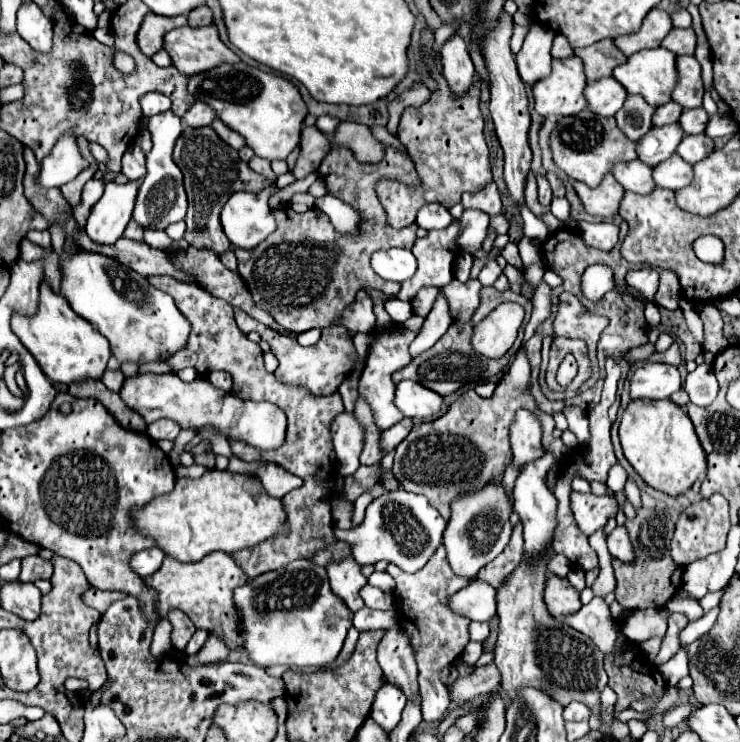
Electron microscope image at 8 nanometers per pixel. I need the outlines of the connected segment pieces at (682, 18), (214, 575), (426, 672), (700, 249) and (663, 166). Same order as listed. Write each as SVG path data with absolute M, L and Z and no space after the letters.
M678 10L678 12L672 12L672 24L674 24L674 28L690 28L692 18L690 18L688 10Z
M212 552L198 562L182 564L170 556L164 558L164 564L152 574L144 578L146 584L156 590L156 612L160 618L166 618L170 610L182 610L196 628L206 628L208 632L216 632L230 650L242 648L242 640L238 636L240 616L234 608L234 588L244 586L248 582L246 574L234 564L232 556L226 552Z
M440 546L436 550L440 554L440 560L432 558L422 570L414 574L404 574L396 566L388 564L386 572L396 580L396 612L398 612L398 621L401 628L408 634L412 640L412 646L416 648L416 662L418 665L418 684L422 697L422 714L426 722L438 722L446 716L450 698L448 690L440 682L440 672L443 667L453 663L463 653L466 644L468 644L470 622L446 606L446 598L458 592L460 588L468 586L470 580L454 576L448 560L446 560L446 550Z
M700 236L700 238L694 242L694 250L696 250L696 256L698 256L702 262L718 264L718 262L722 262L722 258L724 258L724 244L722 244L722 240L716 238L716 236Z
M672 154L672 158L652 168L652 178L660 188L680 190L692 182L692 166L684 162L678 154Z

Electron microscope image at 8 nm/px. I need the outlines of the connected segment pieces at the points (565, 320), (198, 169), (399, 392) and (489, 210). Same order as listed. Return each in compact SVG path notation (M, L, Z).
M562 292L560 296L560 306L558 306L558 316L554 320L554 332L558 336L566 336L566 338L580 338L584 340L588 348L588 357L592 362L592 370L594 376L592 380L585 382L580 392L583 392L594 386L598 380L598 358L596 356L596 346L602 330L608 326L608 318L600 316L588 308L584 308L584 304L572 294L572 292Z
M186 128L174 146L174 162L184 174L184 188L188 194L186 234L184 240L194 248L208 248L218 256L230 250L230 240L224 236L220 226L220 210L226 200L238 192L260 192L268 186L266 178L256 174L246 162L238 158L238 152L224 144L218 134L210 128Z
M398 382L396 384L396 408L408 418L426 418L434 416L440 410L442 396L420 386L418 382Z
M490 182L482 192L476 192L476 194L464 194L464 196L462 196L462 206L464 206L464 208L476 208L476 210L482 210L482 212L486 212L488 216L500 214L502 202L500 202L500 194L498 194L496 184Z

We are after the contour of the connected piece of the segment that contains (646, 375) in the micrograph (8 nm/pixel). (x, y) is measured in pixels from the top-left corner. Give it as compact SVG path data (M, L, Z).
M646 364L638 368L630 380L632 400L664 400L682 388L682 378L676 366Z

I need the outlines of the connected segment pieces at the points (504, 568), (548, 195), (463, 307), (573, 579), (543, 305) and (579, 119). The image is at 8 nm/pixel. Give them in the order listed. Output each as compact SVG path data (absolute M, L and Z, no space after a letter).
M518 524L512 532L508 548L504 548L504 552L496 560L484 566L478 572L478 578L488 580L488 584L498 588L502 584L502 578L508 576L522 562L522 558L524 558L524 538L522 538L522 526Z
M536 176L536 180L538 180L538 200L540 200L540 204L548 206L552 200L552 188L544 176Z
M452 280L448 286L442 288L448 302L450 302L450 312L456 322L466 322L474 314L474 310L480 304L480 290L482 284L478 280L468 280L466 284Z
M581 568L572 569L567 578L579 593L586 588L585 571Z
M542 280L534 292L534 310L532 310L532 318L524 330L524 342L532 337L532 334L536 332L536 328L550 316L550 294L552 294L552 288Z
M588 110L578 112L576 116L562 118L550 134L550 150L558 168L562 168L568 178L580 180L590 188L596 188L604 174L610 172L612 164L628 162L636 158L636 142L628 140L622 130L616 126L614 118L602 118Z

